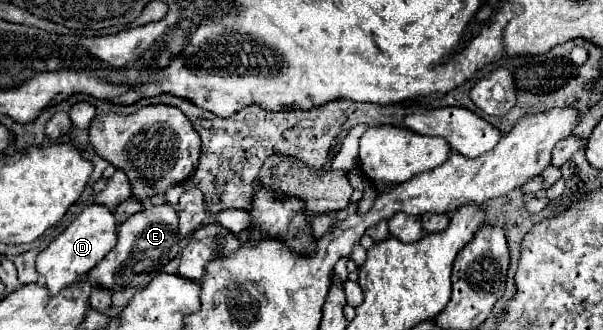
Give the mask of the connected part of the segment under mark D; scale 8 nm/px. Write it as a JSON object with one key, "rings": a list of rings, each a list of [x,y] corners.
{"rings":[[[86,206],[82,214],[62,232],[58,234],[48,248],[44,248],[36,256],[36,270],[44,278],[46,288],[52,294],[58,294],[64,286],[70,286],[84,278],[116,244],[116,220],[114,214],[106,206]]]}

